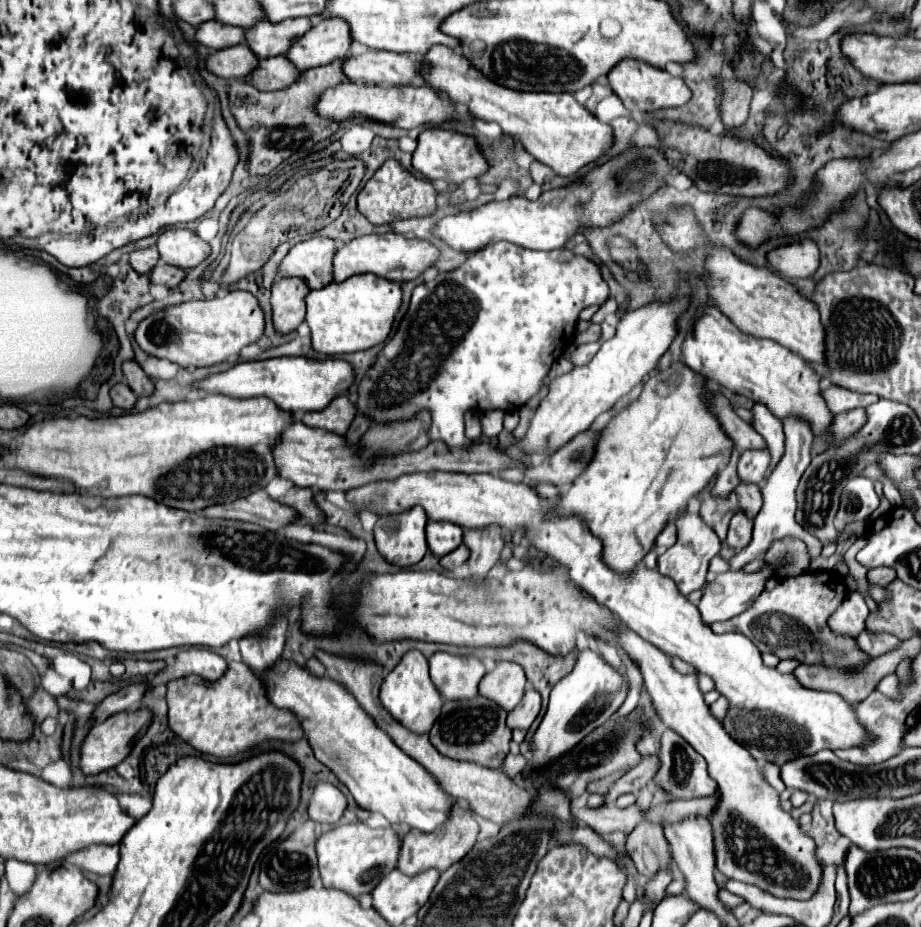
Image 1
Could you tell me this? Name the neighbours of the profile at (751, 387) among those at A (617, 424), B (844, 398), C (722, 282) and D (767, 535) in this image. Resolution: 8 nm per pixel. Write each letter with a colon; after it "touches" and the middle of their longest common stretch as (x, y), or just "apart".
A: touches (695, 371)
B: touches (825, 402)
C: touches (761, 338)
D: touches (805, 421)

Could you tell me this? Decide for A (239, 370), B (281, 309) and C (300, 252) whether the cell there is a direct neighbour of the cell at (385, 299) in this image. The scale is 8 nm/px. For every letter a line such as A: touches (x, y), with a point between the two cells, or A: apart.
A: touches (329, 356)
B: touches (306, 305)
C: touches (323, 286)

